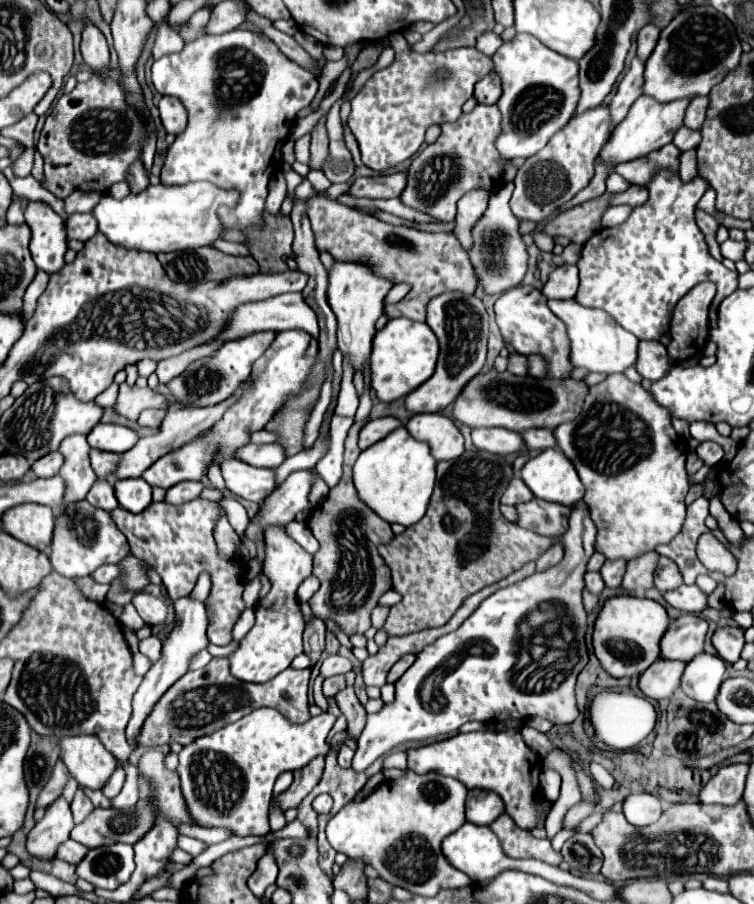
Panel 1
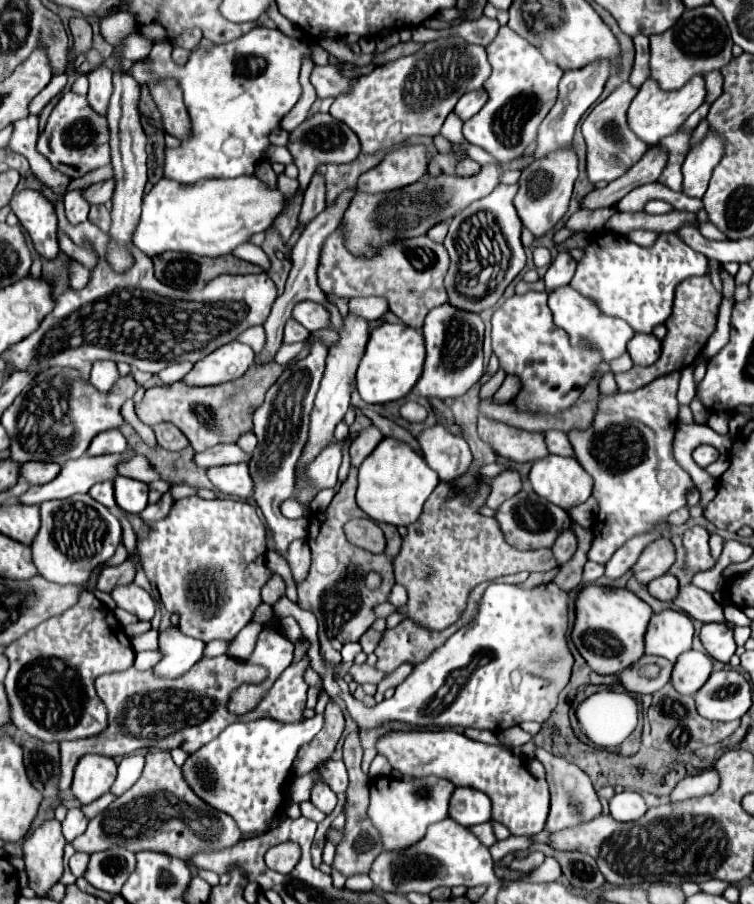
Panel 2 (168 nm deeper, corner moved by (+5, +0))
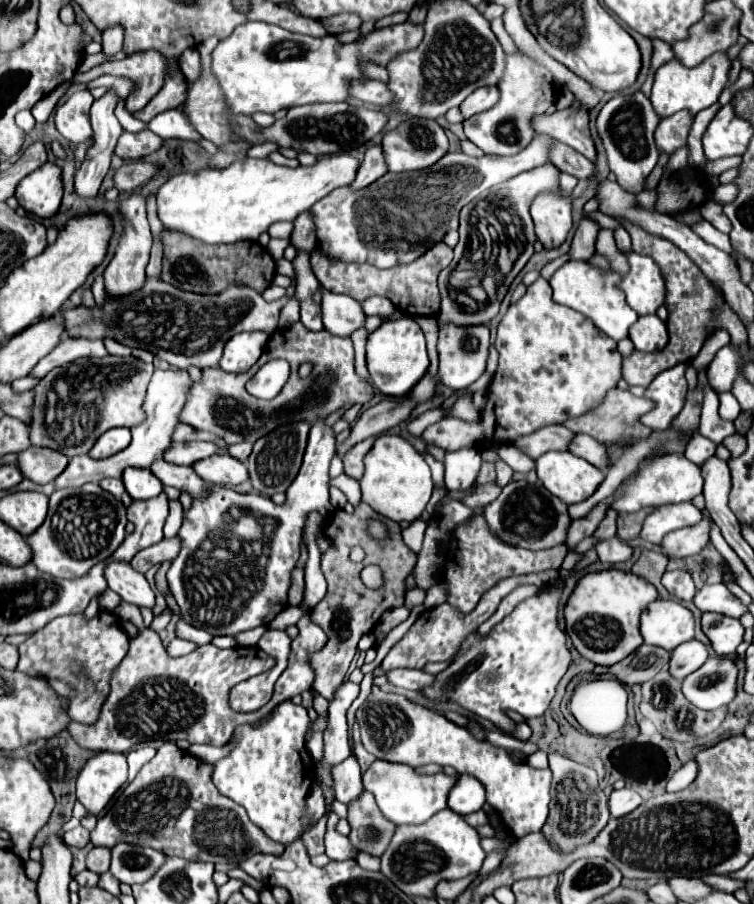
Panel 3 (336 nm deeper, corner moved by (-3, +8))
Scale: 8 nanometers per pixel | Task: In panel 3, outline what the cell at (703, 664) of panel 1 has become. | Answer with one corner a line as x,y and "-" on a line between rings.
689,640
687,644
681,644
671,652
671,662
669,662
669,672
677,680
683,680
697,668
701,668
707,662
709,654
707,648
699,640

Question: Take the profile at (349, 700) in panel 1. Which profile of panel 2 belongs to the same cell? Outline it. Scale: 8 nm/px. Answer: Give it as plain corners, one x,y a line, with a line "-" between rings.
351,734
345,740
343,746
343,762
349,772
349,788
347,788
347,800
345,800
345,836
337,844
335,862
333,868
343,872
345,876
369,872
373,860
383,852
383,842
371,820
367,820
367,804
369,804
369,776
361,770
361,746
359,746
359,734

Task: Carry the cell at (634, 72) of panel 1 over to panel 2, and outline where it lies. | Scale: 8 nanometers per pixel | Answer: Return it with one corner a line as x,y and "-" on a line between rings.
629,82
621,84
611,96
591,110
581,126
587,144
587,174
593,184
599,180
611,182
623,176
623,172
627,172
627,168
631,168
647,152
647,144
643,144
643,140
639,140
639,136
635,136
635,132
631,132
627,126
627,108
635,94
637,88
633,88

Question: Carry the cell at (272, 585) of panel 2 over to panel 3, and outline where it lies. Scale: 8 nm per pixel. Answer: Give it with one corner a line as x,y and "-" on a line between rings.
305,558
299,560
299,564
291,572
291,586
289,586
289,606
299,606
303,598
303,568
305,568

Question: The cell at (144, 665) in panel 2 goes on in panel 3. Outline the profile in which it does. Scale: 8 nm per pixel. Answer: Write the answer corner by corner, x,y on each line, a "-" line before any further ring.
175,638
175,640
171,640
169,646
167,646
167,654
169,654
169,656
183,656
183,654
193,652
195,648
197,648
197,644
187,642
187,640
181,640
181,638

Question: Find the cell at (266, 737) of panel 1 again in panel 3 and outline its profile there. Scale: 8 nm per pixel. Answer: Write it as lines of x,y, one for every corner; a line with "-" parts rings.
291,700
279,704
269,720
259,726
241,724
235,728
229,744
231,752
213,764
211,780
215,788
241,804
249,820
259,826
271,840
289,844
303,828
303,804
313,780
313,758
305,746
305,732
311,718
303,706

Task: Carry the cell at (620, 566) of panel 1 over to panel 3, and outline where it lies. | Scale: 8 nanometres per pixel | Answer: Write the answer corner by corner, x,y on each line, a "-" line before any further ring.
691,502
661,506
645,518
645,524
641,530
641,540
659,544
665,534
685,528
685,526
693,526
699,520
703,520
703,514

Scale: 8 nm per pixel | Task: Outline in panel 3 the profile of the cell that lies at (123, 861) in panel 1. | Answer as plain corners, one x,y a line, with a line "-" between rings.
121,842
111,848
111,868
109,872
125,884
145,882
157,872
165,856
153,848
143,848
135,844

